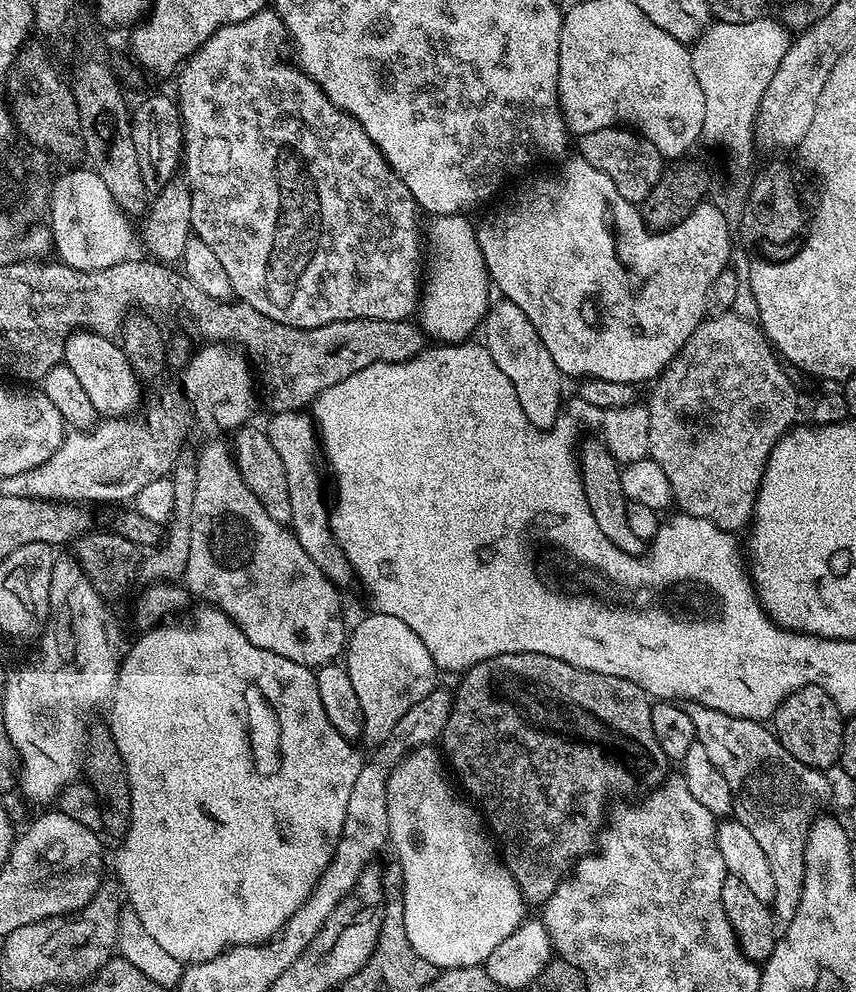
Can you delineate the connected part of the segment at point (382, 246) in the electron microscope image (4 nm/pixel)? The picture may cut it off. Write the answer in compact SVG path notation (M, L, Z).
M265 6L258 14L254 14L254 18L246 18L246 22L222 26L198 51L193 52L187 60L183 61L182 67L175 77L177 80L174 96L180 106L180 123L184 125L182 172L188 181L188 185L192 188L190 190L190 222L192 223L192 231L195 236L202 238L202 242L206 242L206 246L210 246L210 250L214 250L214 255L218 257L218 262L222 262L222 270L226 270L226 276L230 278L233 293L241 301L254 306L255 310L260 310L262 314L266 314L266 318L270 318L279 324L285 324L288 329L307 330L318 326L326 326L330 322L342 322L343 320L353 320L354 318L378 318L379 320L409 319L417 311L422 295L422 260L420 264L420 236L422 240L422 224L420 228L421 209L416 203L414 194L410 194L406 182L402 182L402 178L398 178L398 174L386 162L386 158L378 150L378 146L374 146L374 142L370 142L370 134L366 134L366 130L362 130L362 126L353 116L346 114L338 106L334 106L334 102L330 102L330 98L326 98L326 94L321 88L309 76L301 72L299 67L289 57L289 61L284 57L284 44L286 48L284 19L271 7Z

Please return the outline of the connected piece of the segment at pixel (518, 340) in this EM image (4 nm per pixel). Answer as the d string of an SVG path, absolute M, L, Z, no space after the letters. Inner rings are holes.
M505 298L498 300L497 304L495 301L489 307L488 314L484 317L482 343L490 358L498 362L498 370L502 370L506 378L510 378L522 410L526 410L526 418L530 418L534 427L547 430L555 424L565 407L566 377L558 370L558 366L554 366L554 358L550 358L550 352L543 345L542 338L530 318L514 302Z

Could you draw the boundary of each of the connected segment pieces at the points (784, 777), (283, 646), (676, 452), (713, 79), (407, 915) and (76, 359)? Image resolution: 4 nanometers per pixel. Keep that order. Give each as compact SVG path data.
M689 703L687 709L690 718L694 718L696 743L706 750L722 778L730 782L732 816L754 834L758 846L762 846L766 859L770 861L770 870L774 873L771 907L781 908L785 914L797 912L802 898L808 831L823 809L820 807L824 799L832 792L824 777L827 775L821 769L798 762L798 758L782 746L775 731L761 721L734 718L722 714L722 710L710 710L710 706L701 704Z
M212 440L198 452L190 554L182 584L193 597L201 596L205 605L221 608L254 646L282 654L282 658L290 658L290 662L315 670L339 661L349 643L349 629L344 629L341 589L328 580L314 558L302 550L302 542L298 542L291 527L274 522L274 518L266 514L262 502L254 498L254 490L246 486L229 441L227 444L224 440Z
M724 310L721 316L709 315L698 326L698 330L688 339L688 347L680 351L670 362L670 366L660 376L657 376L651 385L652 397L646 400L646 407L650 414L650 444L649 457L662 466L666 478L670 478L670 486L674 497L674 504L679 511L690 514L694 518L706 518L706 522L714 522L727 532L739 533L739 528L747 529L752 523L752 511L756 508L756 499L759 496L760 483L768 465L776 443L788 432L788 429L797 423L796 411L800 408L800 400L796 397L796 388L792 380L780 369L781 361L767 336L764 335L759 323L747 320L744 316L735 316L734 311Z
M768 19L709 23L690 48L694 76L704 86L708 112L712 112L712 118L724 120L732 134L751 134L750 142L756 142L756 115L762 96L770 86L770 78L774 78L774 70L778 70L778 62L786 58L790 43L789 29L779 19Z
M435 747L417 748L415 752L408 753L392 769L387 786L386 802L390 810L390 844L391 847L396 847L395 859L402 866L402 878L404 879L404 921L406 922L406 938L410 938L410 946L414 946L418 950L418 954L422 958L426 958L426 962L433 964L437 970L446 968L475 968L483 965L490 958L490 954L494 954L495 948L503 940L510 938L510 934L514 934L514 930L518 930L518 926L523 924L526 919L526 913L524 913L526 901L524 895L520 892L518 882L514 882L510 870L503 864L501 857L498 855L497 845L490 839L489 833L482 827L481 821L479 819L477 819L478 821L472 820L475 816L478 816L477 809L463 795L460 795L461 797L456 796L458 788L450 779L449 765L446 763L445 757Z
M81 330L73 333L66 342L63 363L67 364L70 370L74 370L74 375L78 377L78 382L86 389L86 395L90 397L90 402L94 402L97 413L104 418L124 418L140 404L140 385L135 370L131 368L130 362L124 353L121 345L115 339L100 336L94 331Z

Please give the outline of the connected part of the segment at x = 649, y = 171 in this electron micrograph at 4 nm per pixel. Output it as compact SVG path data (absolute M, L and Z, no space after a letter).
M624 126L594 130L579 137L578 143L580 157L590 162L594 170L602 170L602 174L606 174L606 178L610 178L610 182L618 186L618 194L637 206L644 203L650 190L654 190L666 167L666 157L660 153L658 146L654 146L654 142Z

